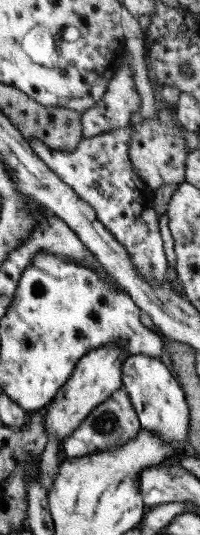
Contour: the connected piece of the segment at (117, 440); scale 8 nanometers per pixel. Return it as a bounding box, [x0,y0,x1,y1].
[60,388,140,457]

